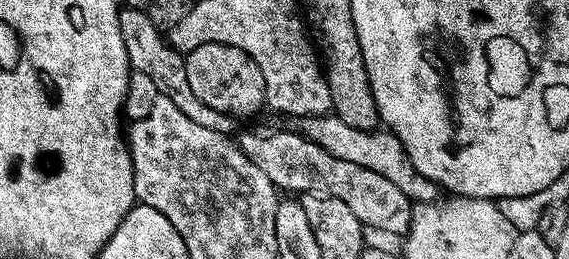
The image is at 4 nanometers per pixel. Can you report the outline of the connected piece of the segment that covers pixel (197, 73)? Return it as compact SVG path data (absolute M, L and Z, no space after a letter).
M204 43L185 54L188 71L188 87L192 87L196 99L221 113L229 113L235 119L246 117L258 108L263 108L266 100L264 75L260 67L240 47L224 43Z

